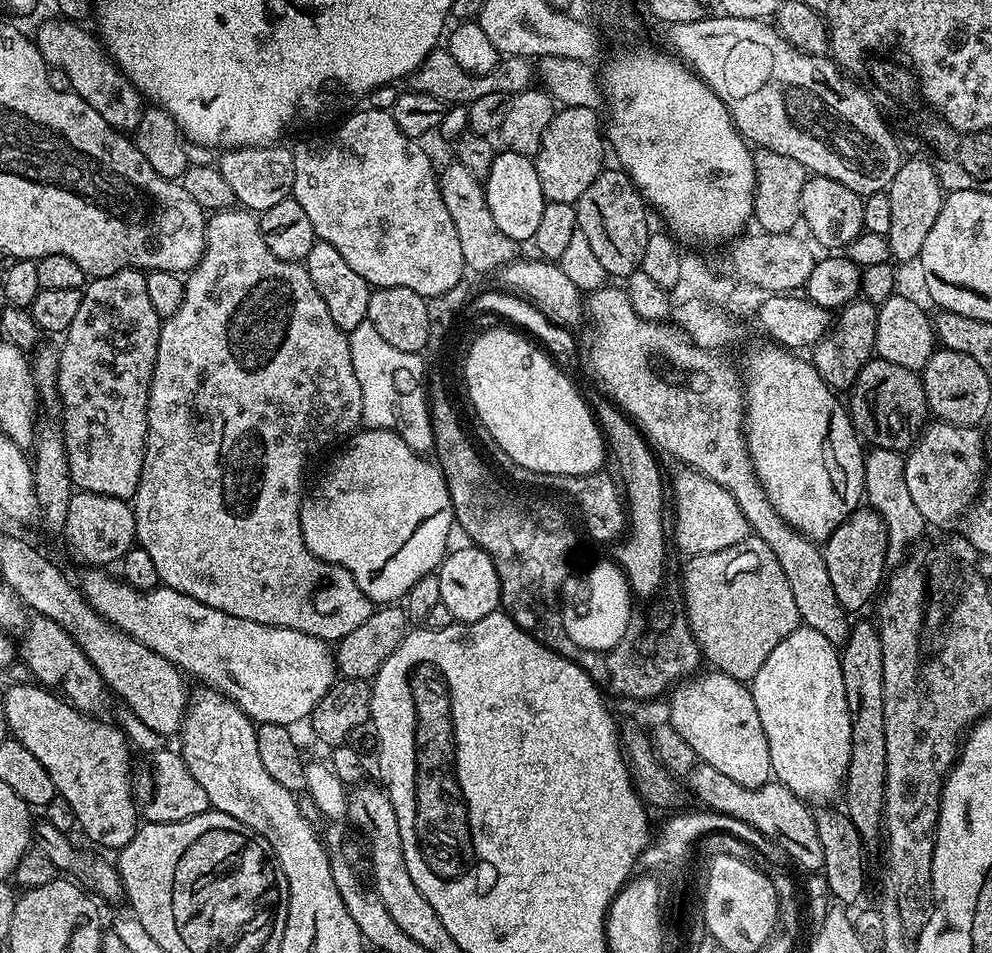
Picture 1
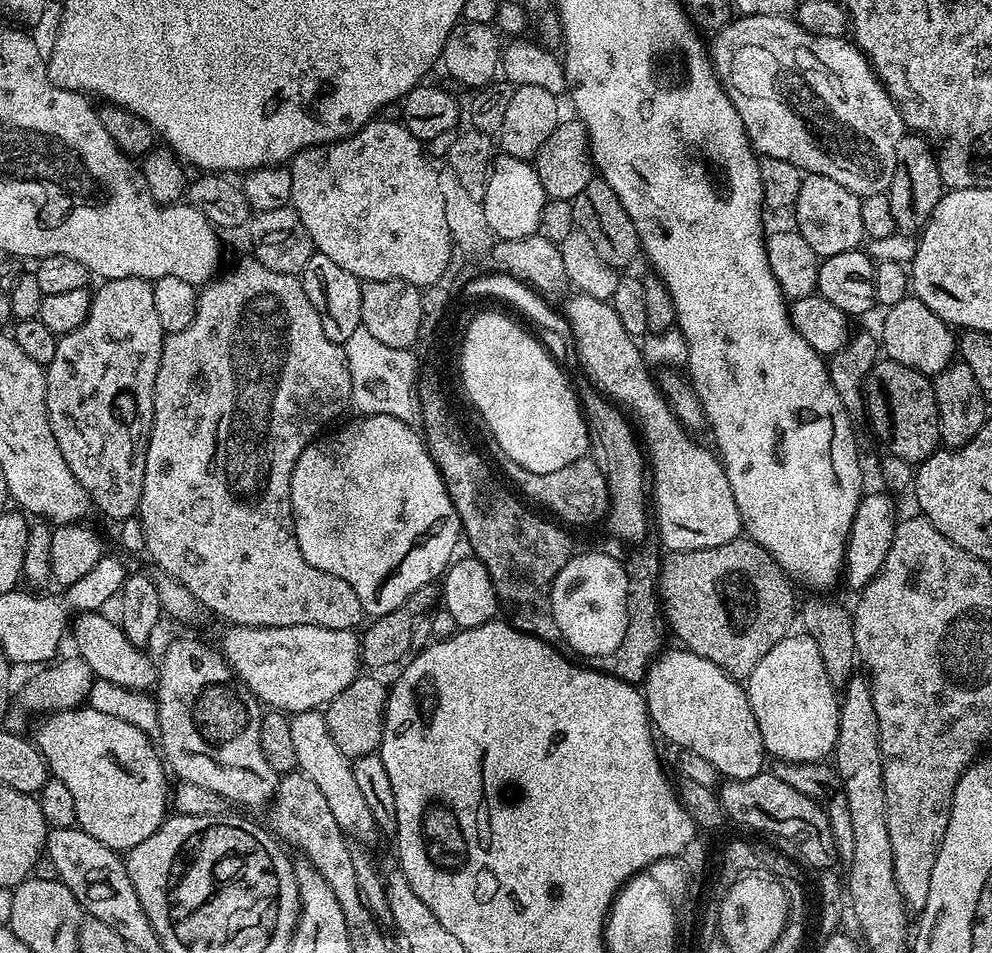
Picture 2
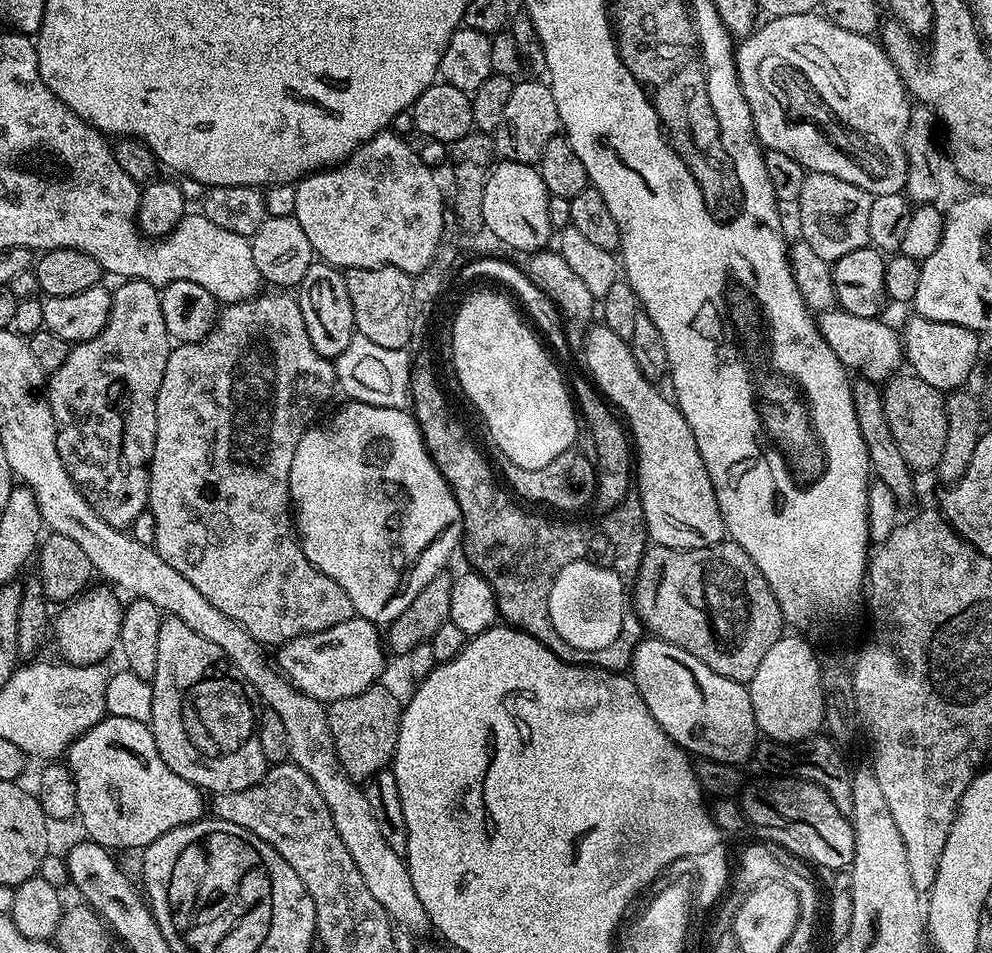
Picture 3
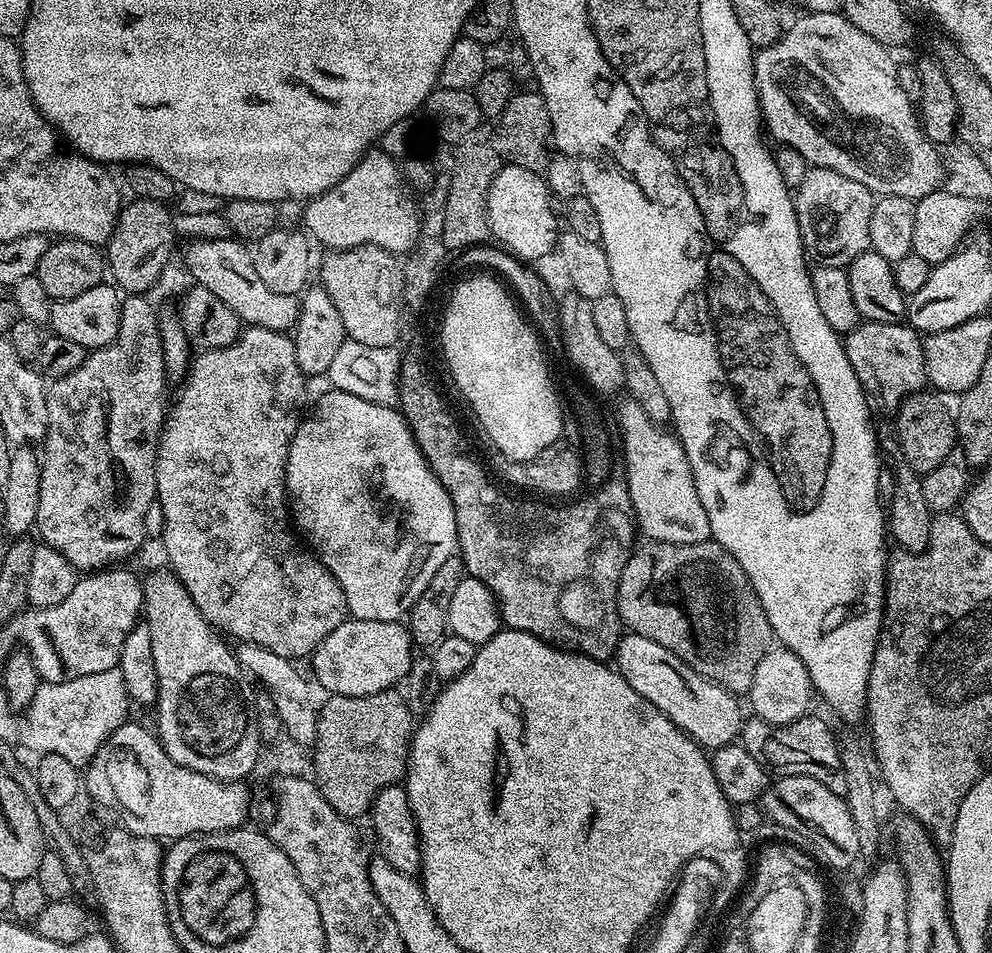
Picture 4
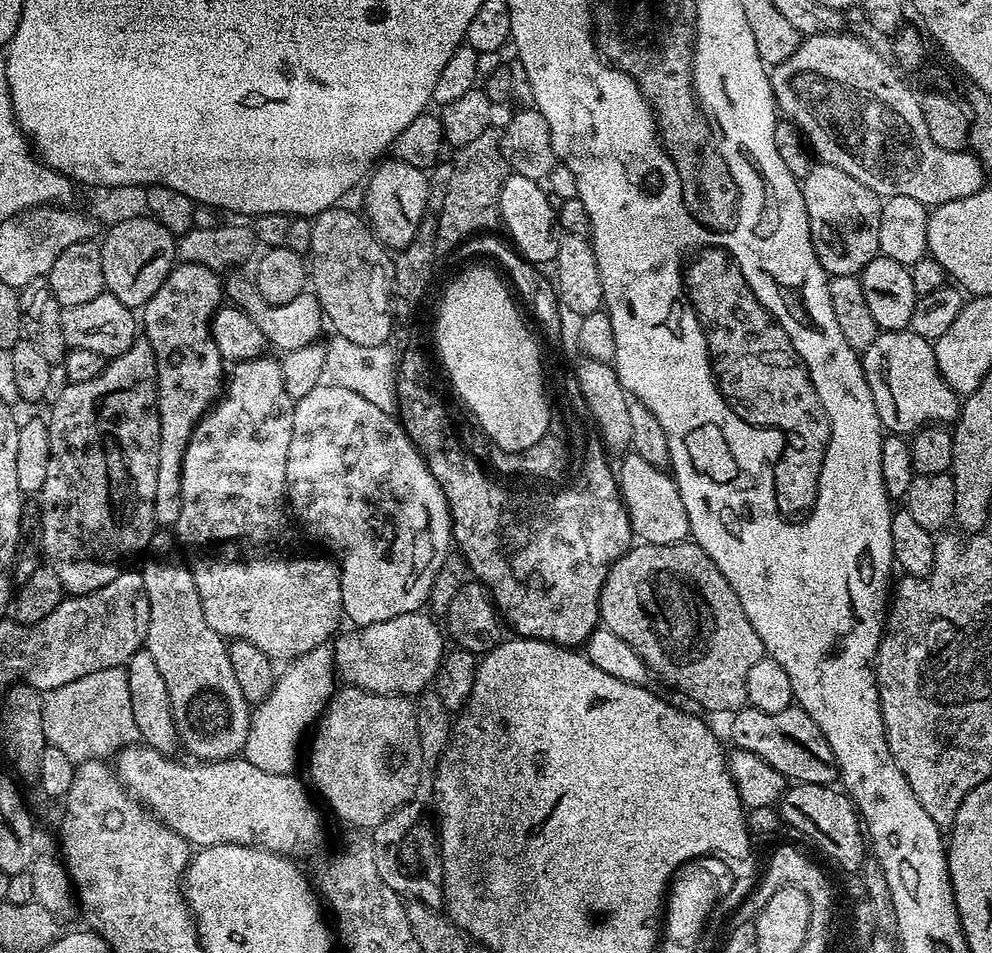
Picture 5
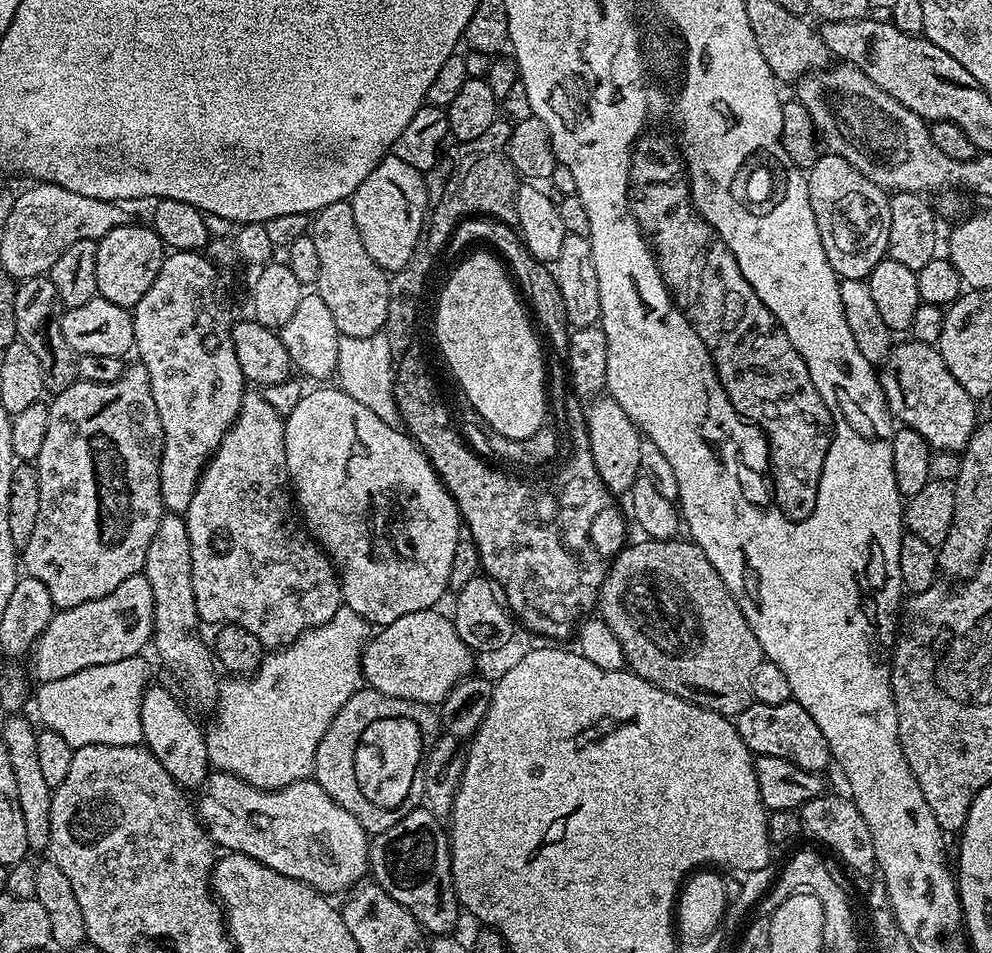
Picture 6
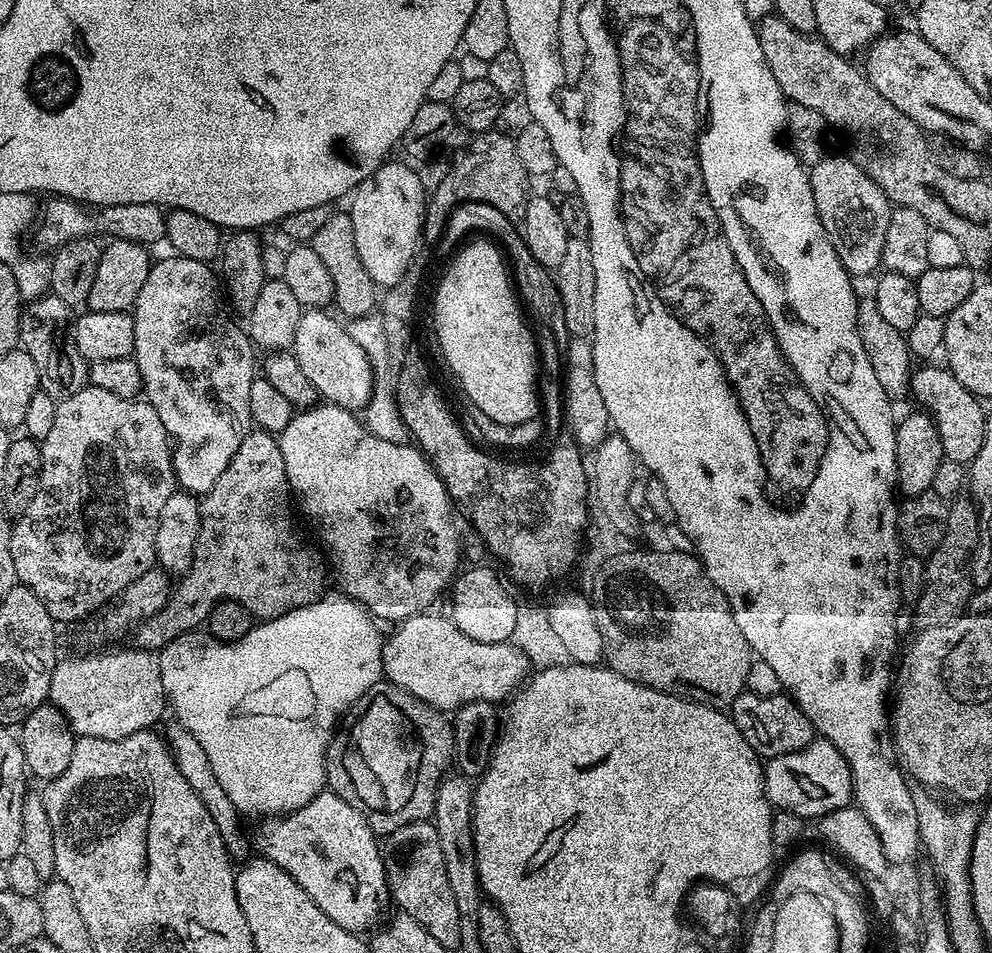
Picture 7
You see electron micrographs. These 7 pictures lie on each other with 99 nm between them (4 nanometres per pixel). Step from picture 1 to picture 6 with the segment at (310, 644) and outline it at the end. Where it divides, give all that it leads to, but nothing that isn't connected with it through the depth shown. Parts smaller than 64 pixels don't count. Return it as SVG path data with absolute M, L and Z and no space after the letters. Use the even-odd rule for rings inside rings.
M427 608L414 614L402 614L402 618L383 625L377 632L380 633L365 643L360 656L363 679L375 692L438 706L459 680L473 675L472 649L462 642L455 623L449 617L447 620L440 610Z

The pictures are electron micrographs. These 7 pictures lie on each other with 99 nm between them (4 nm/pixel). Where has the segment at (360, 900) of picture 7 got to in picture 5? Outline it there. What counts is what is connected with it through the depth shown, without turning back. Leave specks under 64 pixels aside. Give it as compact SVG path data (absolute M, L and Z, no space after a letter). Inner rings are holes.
M140 742L121 748L114 756L117 776L128 794L144 804L167 828L174 830L176 834L182 834L182 838L186 838L189 845L197 849L219 844L245 844L289 858L308 856L315 850L322 838L319 828L320 812L312 805L313 793L306 784L304 789L303 782L296 774L270 774L266 770L258 770L254 762L243 758L188 763L192 764L179 764L176 758L163 756L156 748L147 747Z

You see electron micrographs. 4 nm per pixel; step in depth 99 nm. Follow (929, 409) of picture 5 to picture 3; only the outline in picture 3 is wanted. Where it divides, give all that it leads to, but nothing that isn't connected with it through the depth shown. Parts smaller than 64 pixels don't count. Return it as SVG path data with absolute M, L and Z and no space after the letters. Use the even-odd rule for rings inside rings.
M839 307L828 312L819 313L818 323L824 341L838 354L838 358L849 373L859 374L865 380L887 382L897 375L899 364L902 364L902 336L887 324L887 319L858 318Z

